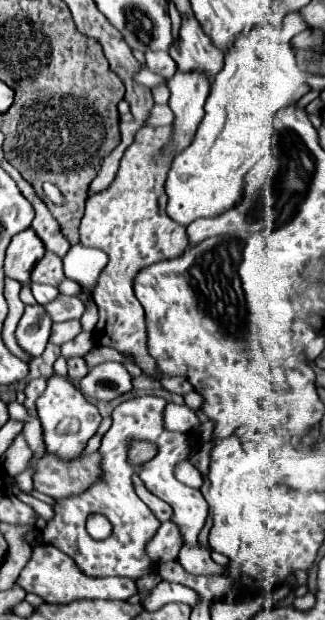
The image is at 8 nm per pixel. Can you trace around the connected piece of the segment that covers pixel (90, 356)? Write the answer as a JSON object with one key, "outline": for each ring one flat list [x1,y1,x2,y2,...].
{"outline":[[105,346,92,348,83,358,89,368,106,361,118,361,120,363,125,363,127,361,124,354]]}

